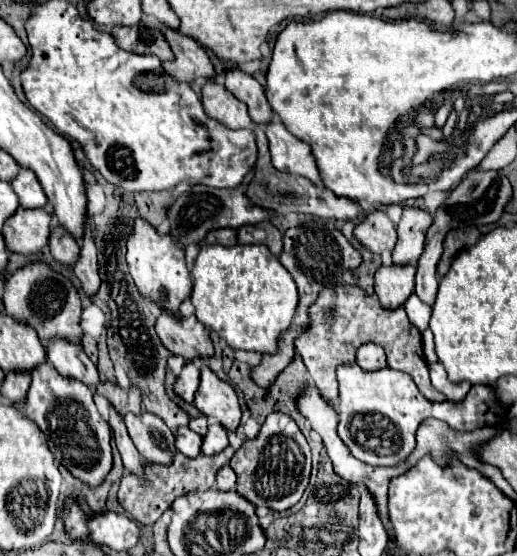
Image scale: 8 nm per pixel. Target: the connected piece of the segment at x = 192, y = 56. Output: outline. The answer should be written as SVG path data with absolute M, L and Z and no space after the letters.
M162 27L162 35L166 37L174 53L172 61L162 61L166 73L170 73L172 77L184 83L194 81L196 77L204 77L204 79L214 77L214 67L206 51L192 37L182 35L170 27Z

